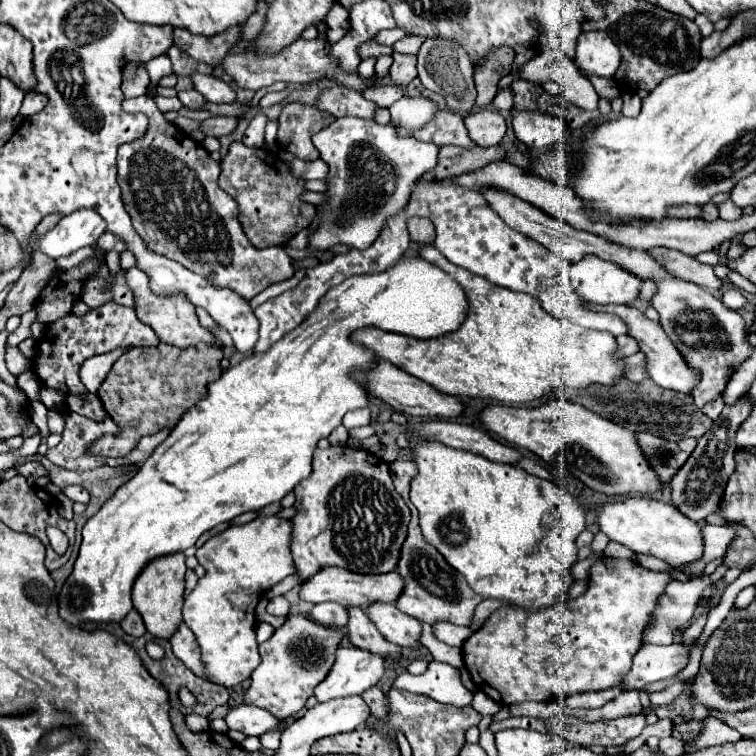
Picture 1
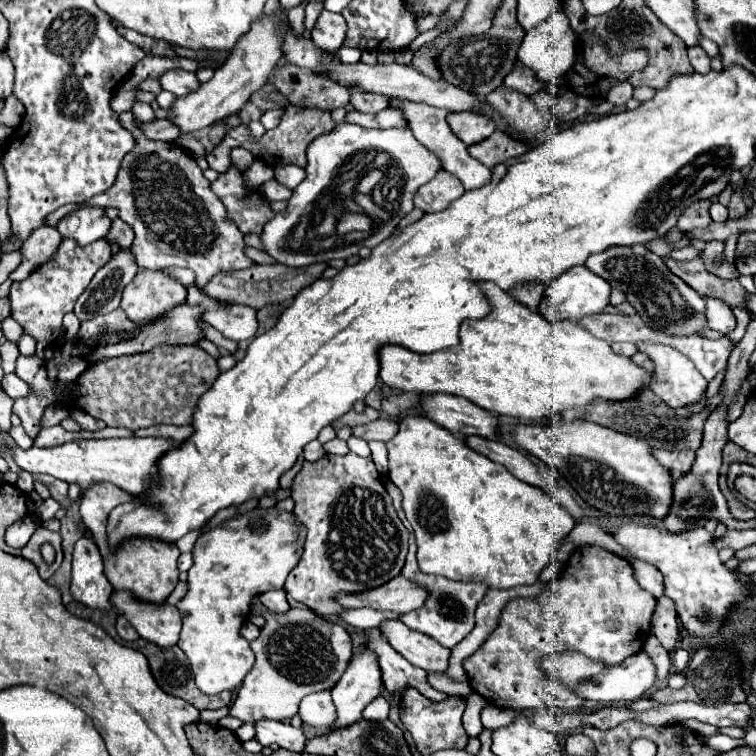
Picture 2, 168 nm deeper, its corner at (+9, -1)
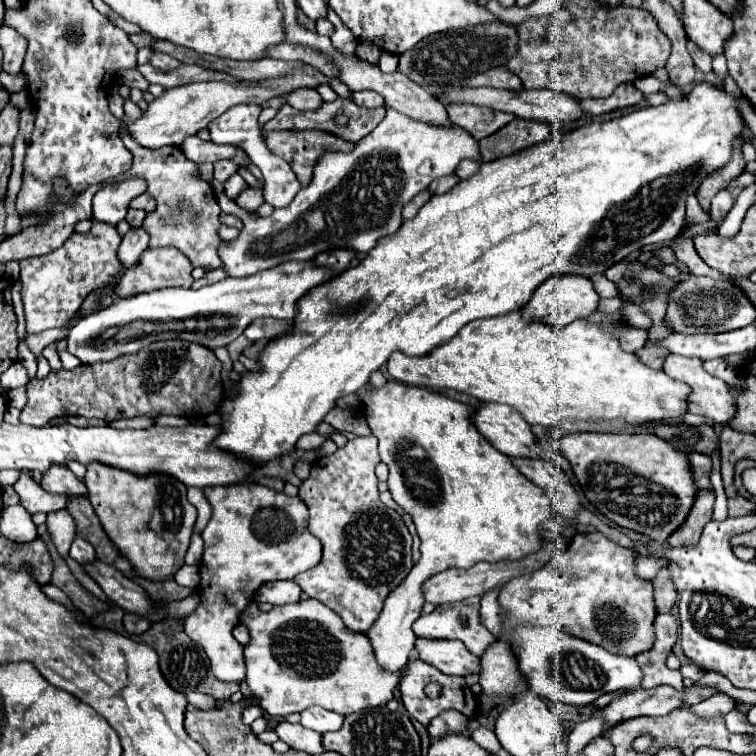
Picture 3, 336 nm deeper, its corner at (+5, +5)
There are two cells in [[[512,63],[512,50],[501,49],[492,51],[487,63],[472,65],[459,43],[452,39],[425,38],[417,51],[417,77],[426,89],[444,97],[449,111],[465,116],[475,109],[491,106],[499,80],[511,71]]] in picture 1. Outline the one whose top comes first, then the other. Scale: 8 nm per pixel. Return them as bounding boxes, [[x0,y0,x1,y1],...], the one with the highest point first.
[[417,38,476,116],[474,49,513,109]]

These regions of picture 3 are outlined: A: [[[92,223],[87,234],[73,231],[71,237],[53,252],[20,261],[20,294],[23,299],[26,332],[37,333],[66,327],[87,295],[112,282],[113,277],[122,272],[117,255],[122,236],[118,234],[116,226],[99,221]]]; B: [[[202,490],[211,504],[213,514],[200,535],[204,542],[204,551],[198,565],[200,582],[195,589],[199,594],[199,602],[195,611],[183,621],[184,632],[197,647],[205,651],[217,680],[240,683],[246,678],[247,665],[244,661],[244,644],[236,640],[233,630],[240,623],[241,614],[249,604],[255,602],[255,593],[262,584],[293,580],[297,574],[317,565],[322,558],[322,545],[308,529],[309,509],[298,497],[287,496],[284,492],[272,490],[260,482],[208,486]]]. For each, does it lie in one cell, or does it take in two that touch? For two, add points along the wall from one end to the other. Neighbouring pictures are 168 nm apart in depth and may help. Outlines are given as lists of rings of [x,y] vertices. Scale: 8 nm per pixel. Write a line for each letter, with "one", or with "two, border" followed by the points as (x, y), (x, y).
A: one
B: one

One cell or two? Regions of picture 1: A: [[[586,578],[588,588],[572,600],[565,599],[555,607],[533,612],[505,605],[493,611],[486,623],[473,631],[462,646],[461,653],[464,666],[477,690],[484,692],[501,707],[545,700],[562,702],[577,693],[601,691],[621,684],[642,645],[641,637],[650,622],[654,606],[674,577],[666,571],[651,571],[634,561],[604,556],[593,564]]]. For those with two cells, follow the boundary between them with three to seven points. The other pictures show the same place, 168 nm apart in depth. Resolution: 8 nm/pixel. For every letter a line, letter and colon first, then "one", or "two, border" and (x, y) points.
A: one

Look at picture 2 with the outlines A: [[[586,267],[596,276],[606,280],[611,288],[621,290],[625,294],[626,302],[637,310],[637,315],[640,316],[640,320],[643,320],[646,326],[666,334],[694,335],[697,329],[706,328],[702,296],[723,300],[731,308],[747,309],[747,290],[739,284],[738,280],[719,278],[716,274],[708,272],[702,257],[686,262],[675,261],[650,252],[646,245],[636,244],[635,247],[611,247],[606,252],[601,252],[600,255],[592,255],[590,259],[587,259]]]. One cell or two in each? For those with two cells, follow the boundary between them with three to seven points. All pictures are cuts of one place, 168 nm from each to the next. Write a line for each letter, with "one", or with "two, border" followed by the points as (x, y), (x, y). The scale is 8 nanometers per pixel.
A: two, border (664, 258), (664, 263), (701, 296)

